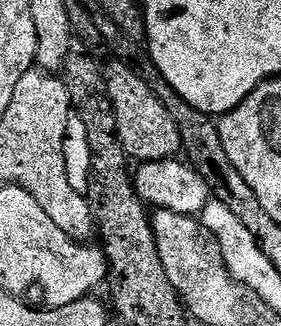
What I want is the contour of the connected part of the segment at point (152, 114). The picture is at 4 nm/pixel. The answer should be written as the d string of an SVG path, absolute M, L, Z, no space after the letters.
M112 61L112 64L104 67L104 80L116 118L116 136L122 141L122 149L126 149L129 160L142 164L181 154L180 134L178 125L174 125L174 117L170 117L166 105L154 97L150 85L146 85L146 81L142 81L134 69L125 63Z

